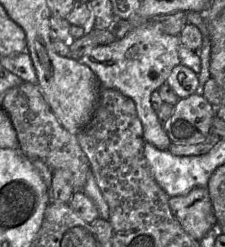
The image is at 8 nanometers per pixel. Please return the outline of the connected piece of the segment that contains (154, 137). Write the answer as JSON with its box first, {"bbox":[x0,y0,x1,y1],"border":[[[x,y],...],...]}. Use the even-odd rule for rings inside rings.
{"bbox":[79,20,181,150],"border":[[[150,20],[131,29],[123,38],[108,45],[98,45],[79,58],[80,63],[96,74],[103,87],[116,89],[134,101],[144,140],[159,150],[167,150],[172,142],[152,107],[151,95],[166,83],[172,69],[181,63],[180,45],[179,36],[163,32],[157,21]]]}

